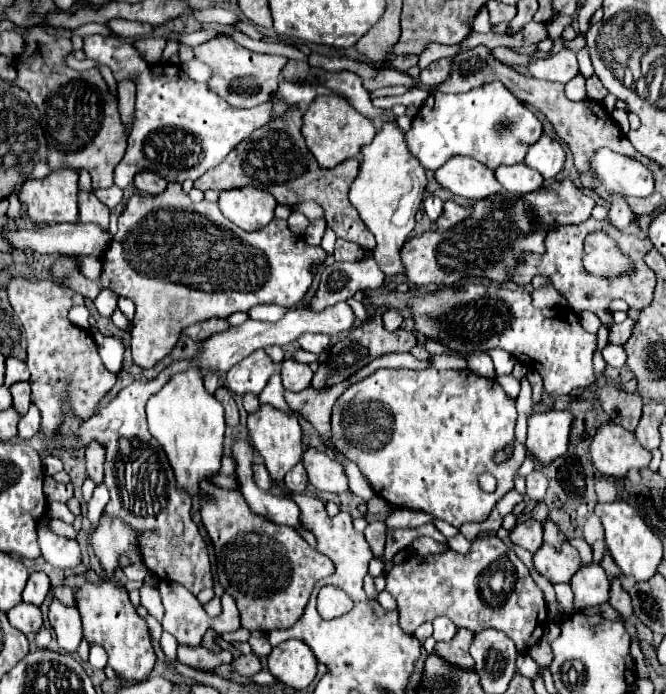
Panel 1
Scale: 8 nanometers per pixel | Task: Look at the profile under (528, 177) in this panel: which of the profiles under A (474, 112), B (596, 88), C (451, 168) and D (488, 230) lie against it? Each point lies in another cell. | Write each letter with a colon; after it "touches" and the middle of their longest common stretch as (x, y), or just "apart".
A: touches (509, 164)
B: apart
C: touches (498, 180)
D: touches (523, 193)

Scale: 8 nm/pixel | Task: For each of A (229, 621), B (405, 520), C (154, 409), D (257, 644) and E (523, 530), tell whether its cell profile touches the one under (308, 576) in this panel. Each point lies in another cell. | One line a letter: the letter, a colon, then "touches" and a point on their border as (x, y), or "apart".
A: touches (236, 606)
B: apart
C: touches (200, 488)
D: touches (259, 631)
E: apart

